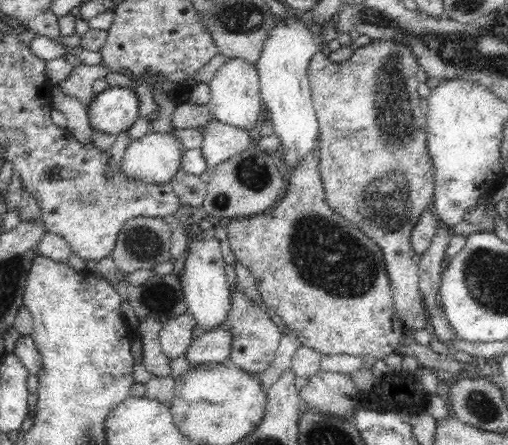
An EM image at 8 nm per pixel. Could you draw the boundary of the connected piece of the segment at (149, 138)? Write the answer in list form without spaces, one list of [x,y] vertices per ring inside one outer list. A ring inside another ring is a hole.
[[[149,131],[130,143],[120,162],[124,177],[146,185],[167,185],[180,171],[184,150],[173,133]]]

